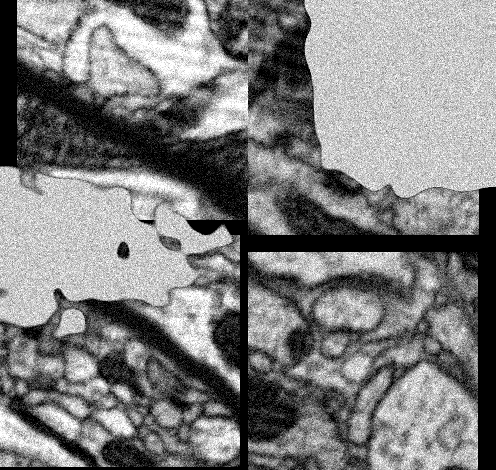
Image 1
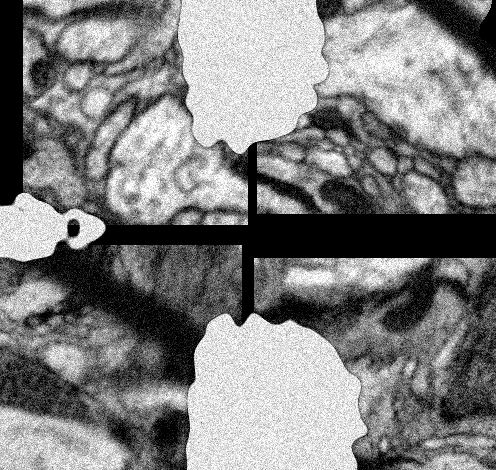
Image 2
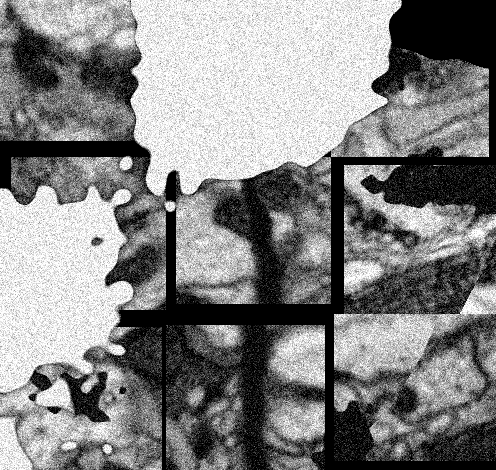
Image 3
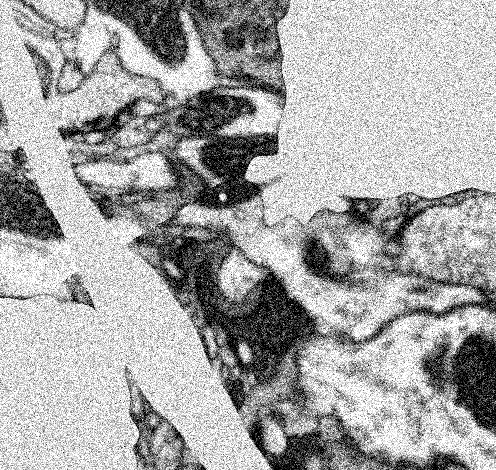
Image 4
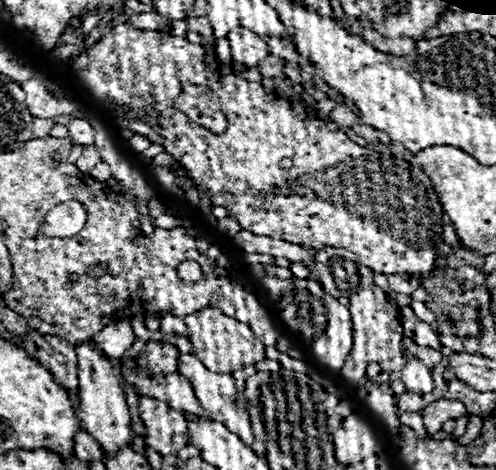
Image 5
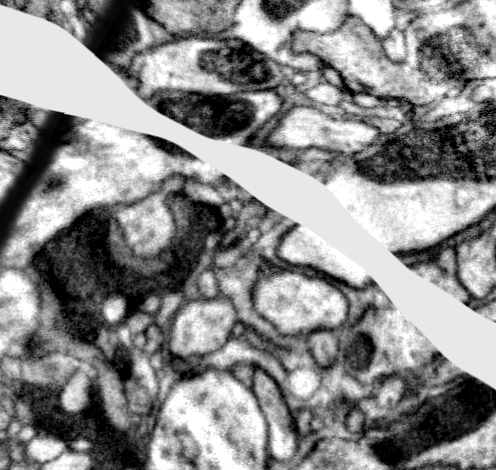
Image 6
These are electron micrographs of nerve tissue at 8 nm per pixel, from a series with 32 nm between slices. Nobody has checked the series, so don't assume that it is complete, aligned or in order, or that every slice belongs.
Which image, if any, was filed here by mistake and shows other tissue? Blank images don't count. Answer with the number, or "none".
5

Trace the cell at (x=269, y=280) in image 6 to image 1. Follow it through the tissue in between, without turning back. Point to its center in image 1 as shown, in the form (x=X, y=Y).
(x=341, y=309)

